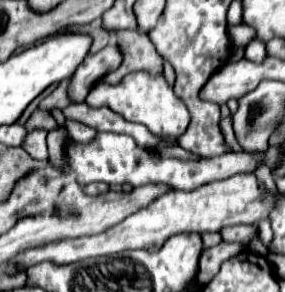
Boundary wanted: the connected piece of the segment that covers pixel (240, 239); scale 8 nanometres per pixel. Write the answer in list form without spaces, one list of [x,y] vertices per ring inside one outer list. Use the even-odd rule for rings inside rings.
[[[242,224],[240,226],[228,226],[220,234],[222,234],[224,242],[238,242],[244,248],[248,248],[250,242],[258,236],[258,226],[242,226]]]

